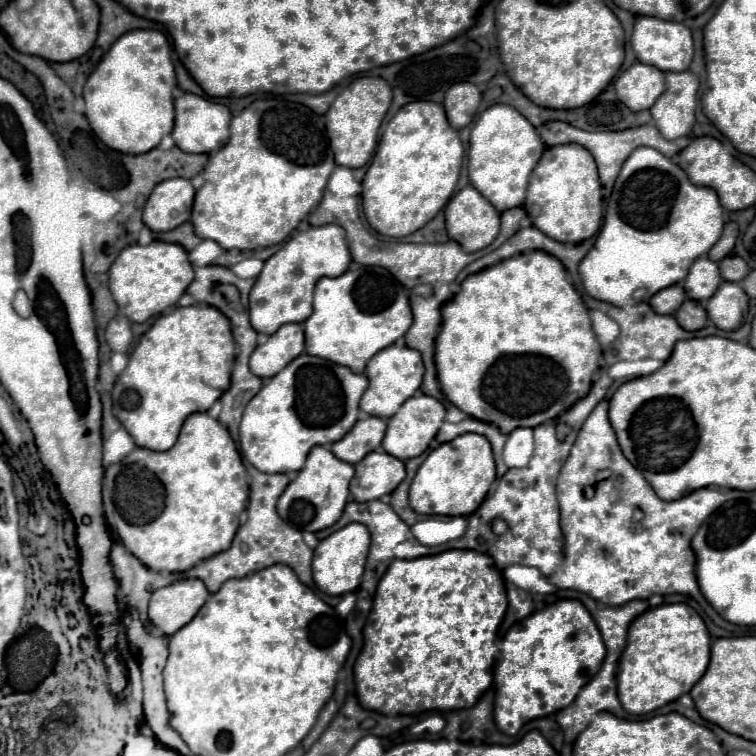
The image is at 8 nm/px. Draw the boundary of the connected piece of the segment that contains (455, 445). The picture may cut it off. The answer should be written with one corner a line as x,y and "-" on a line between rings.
464,433
436,447
420,465
410,485
410,507
422,515
472,515
496,479
490,441
478,433

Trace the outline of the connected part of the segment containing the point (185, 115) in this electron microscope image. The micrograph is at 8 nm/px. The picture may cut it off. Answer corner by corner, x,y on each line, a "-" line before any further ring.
182,93
180,97
174,99
174,107
176,107
176,125
174,125
172,137
182,151
186,151
186,153
210,153
210,151
216,151
222,145
226,145
226,141
230,137
228,125
232,119
232,113
226,105
208,101
204,97
194,95
194,93

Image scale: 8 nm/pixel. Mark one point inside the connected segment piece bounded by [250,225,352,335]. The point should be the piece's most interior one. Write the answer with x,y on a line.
282,294

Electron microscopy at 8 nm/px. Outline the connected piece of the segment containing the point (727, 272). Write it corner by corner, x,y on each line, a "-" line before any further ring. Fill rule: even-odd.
730,255
730,257
724,257
720,263
720,273
722,273
722,279
724,281
740,281
748,275
750,267
746,265
746,261
738,255

